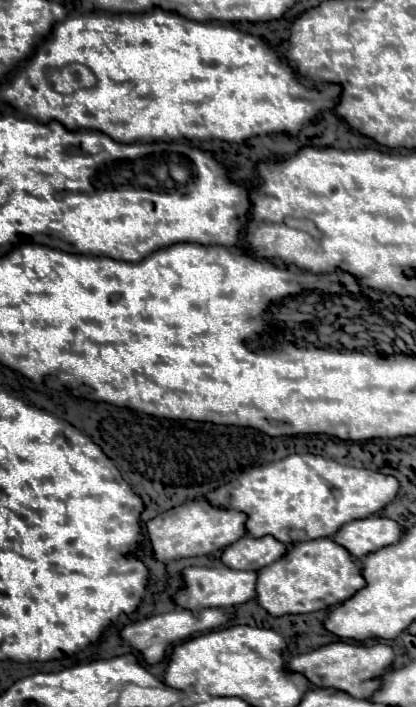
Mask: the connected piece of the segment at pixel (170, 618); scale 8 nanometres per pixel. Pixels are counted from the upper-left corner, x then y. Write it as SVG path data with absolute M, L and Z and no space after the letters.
M208 608L208 610L202 610L198 616L194 616L190 610L172 610L172 612L166 612L166 614L156 614L156 616L148 616L144 620L138 620L138 622L132 622L128 626L124 626L120 630L120 638L134 650L138 650L142 654L142 660L144 664L152 666L160 660L164 660L168 648L172 648L174 644L180 644L188 638L192 638L194 634L198 632L204 632L204 630L214 630L222 624L226 624L228 620L232 618L232 614L228 614L226 610L220 610L220 608Z

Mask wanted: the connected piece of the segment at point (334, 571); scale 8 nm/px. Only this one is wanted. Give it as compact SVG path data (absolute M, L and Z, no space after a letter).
M318 538L292 544L280 560L258 570L256 600L272 616L306 614L344 602L364 584L360 566L346 550L330 538Z

